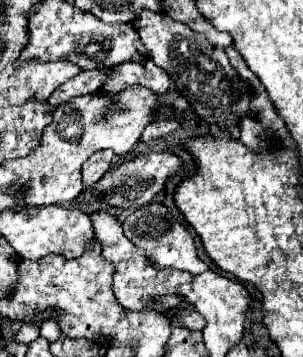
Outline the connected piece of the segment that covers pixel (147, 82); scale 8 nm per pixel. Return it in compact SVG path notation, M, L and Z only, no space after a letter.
M150 58L142 62L124 62L116 70L118 74L102 84L100 90L108 90L108 94L116 94L118 90L140 84L144 88L150 88L154 94L164 94L170 88L168 74L158 68Z

